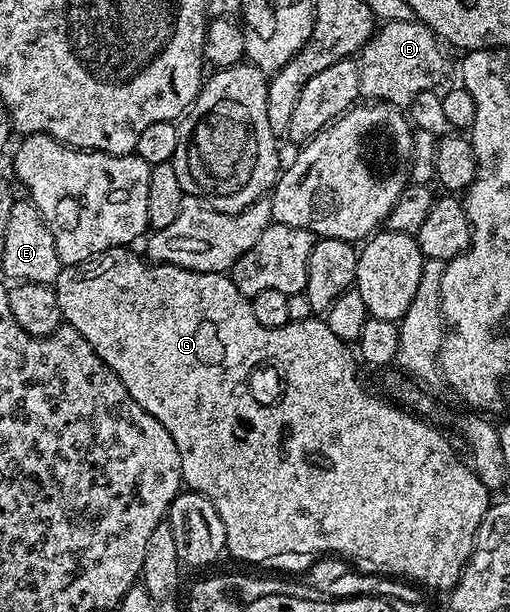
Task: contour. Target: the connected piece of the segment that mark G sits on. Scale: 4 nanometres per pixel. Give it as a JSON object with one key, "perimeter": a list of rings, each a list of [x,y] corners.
{"perimeter":[[[113,247],[110,251],[89,259],[84,269],[63,269],[52,286],[58,294],[63,320],[76,328],[84,341],[88,341],[96,354],[114,370],[116,377],[120,377],[132,401],[136,401],[136,405],[156,417],[156,421],[160,421],[160,425],[168,429],[172,441],[176,441],[182,466],[182,482],[189,490],[198,491],[208,497],[212,505],[216,505],[216,513],[220,513],[220,521],[224,521],[226,551],[246,563],[270,563],[273,559],[278,559],[282,567],[289,565],[290,555],[341,557],[355,564],[413,581],[426,589],[435,587],[443,593],[453,591],[466,568],[466,562],[470,560],[480,521],[492,502],[491,492],[480,481],[473,466],[466,464],[465,467],[458,460],[453,445],[432,424],[426,423],[430,421],[389,398],[381,399],[366,391],[358,376],[360,363],[351,344],[334,336],[332,329],[328,329],[321,318],[296,320],[285,323],[282,327],[265,327],[260,325],[260,321],[256,321],[250,299],[240,293],[229,274],[220,271],[189,271],[171,263],[153,263],[149,258],[141,254],[138,256],[130,250],[134,249]]]}

